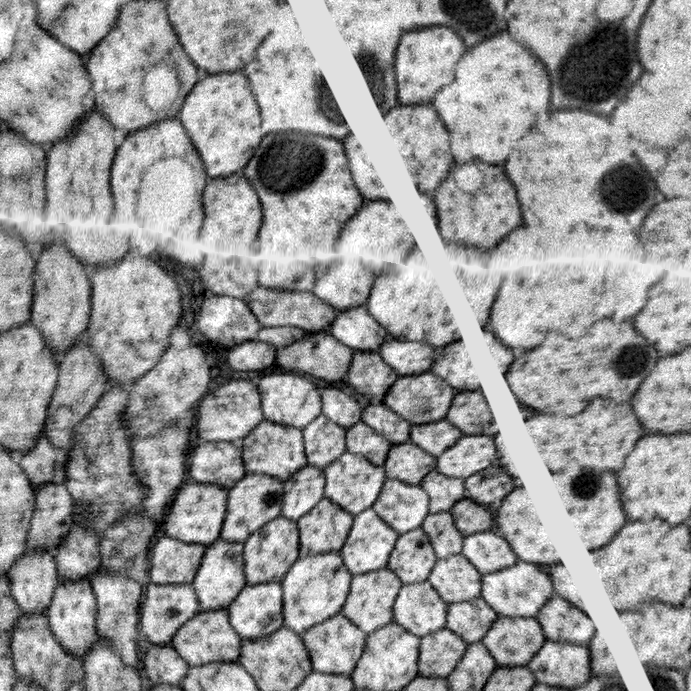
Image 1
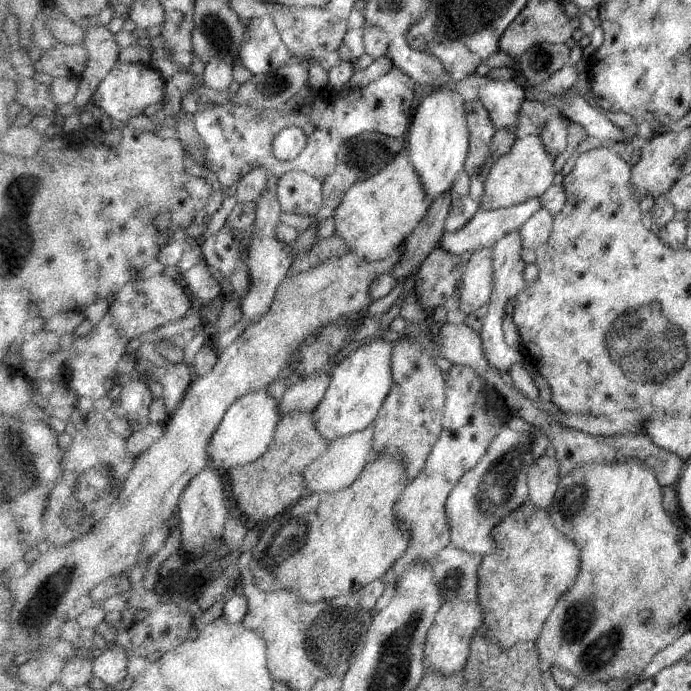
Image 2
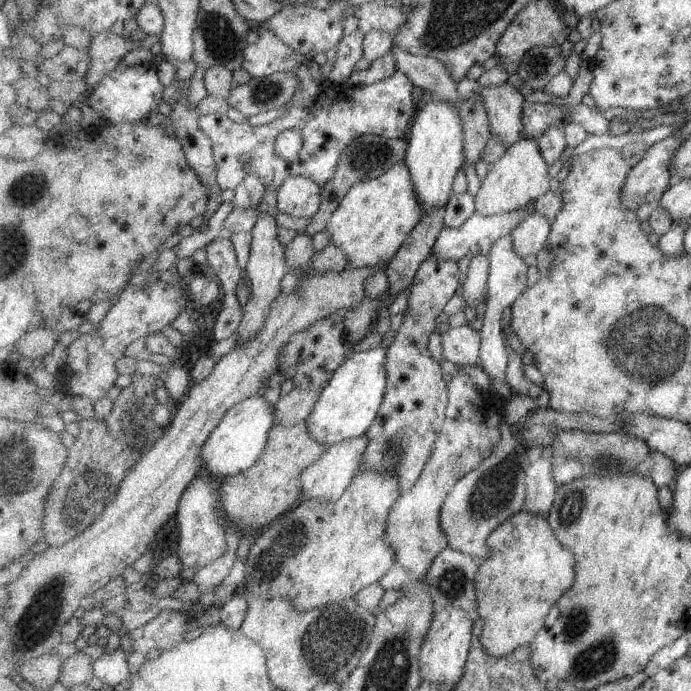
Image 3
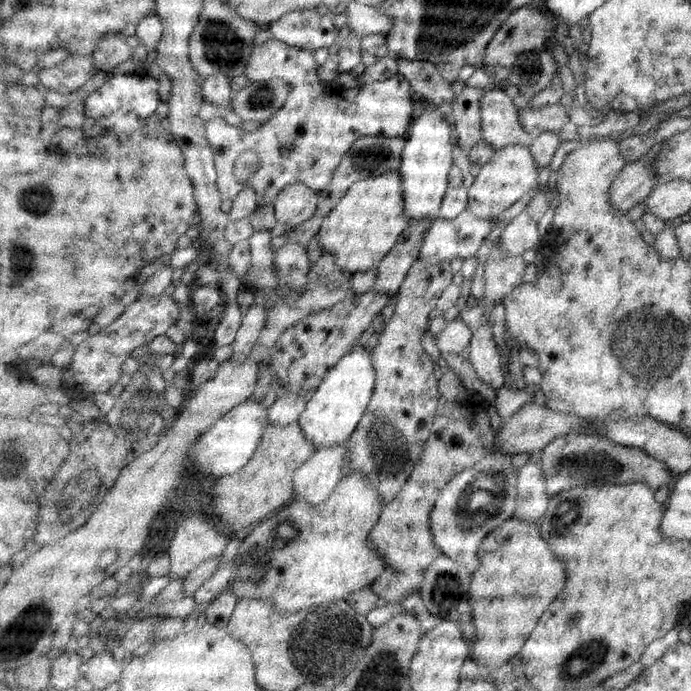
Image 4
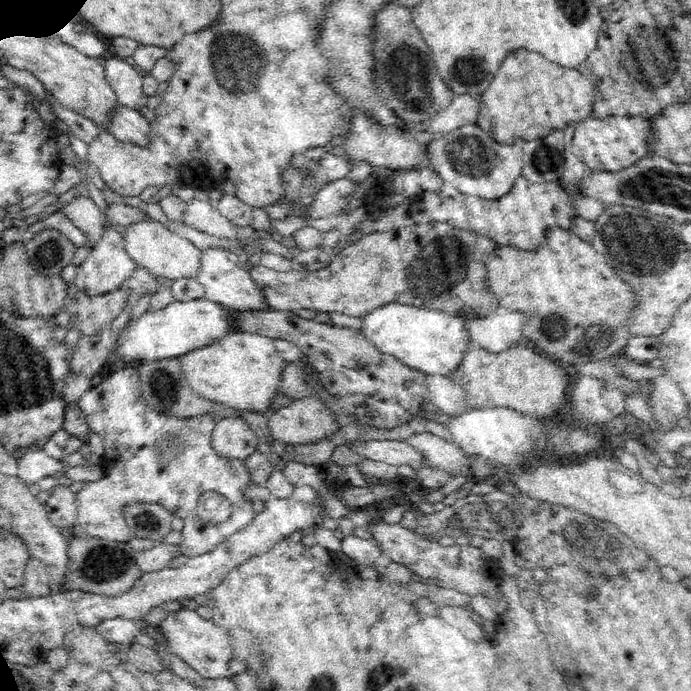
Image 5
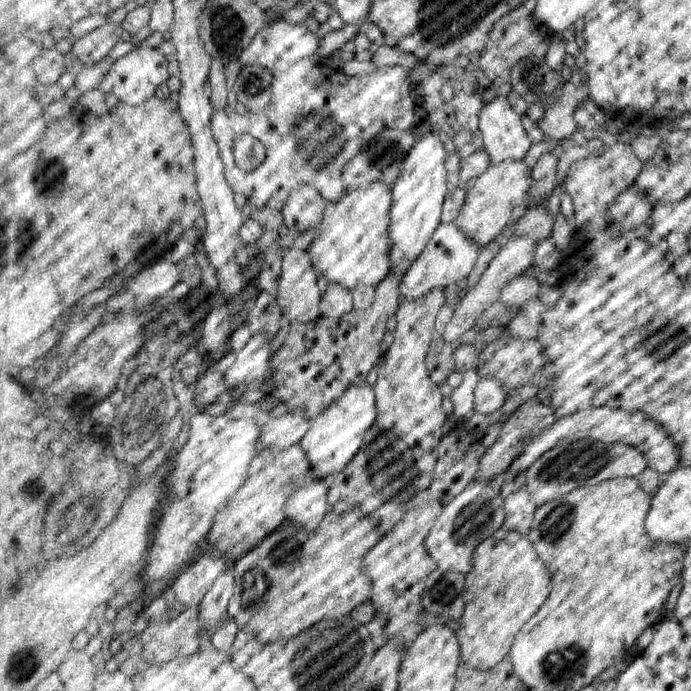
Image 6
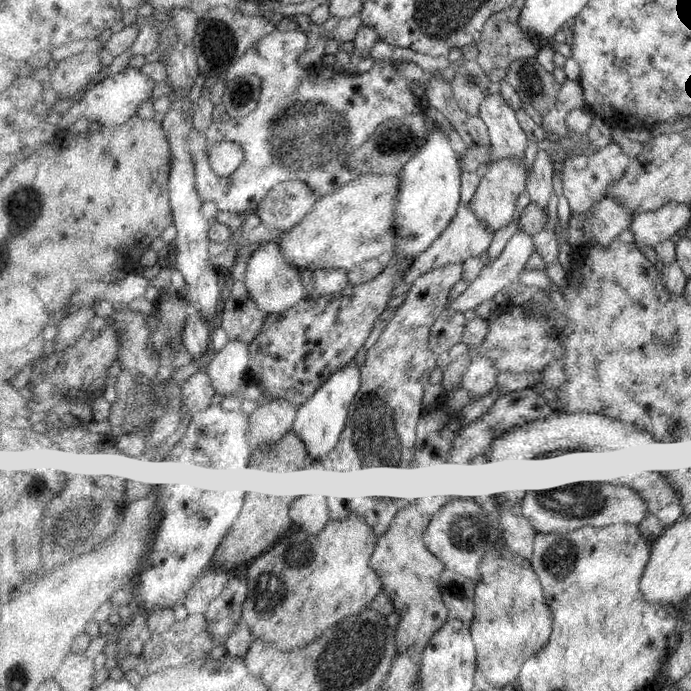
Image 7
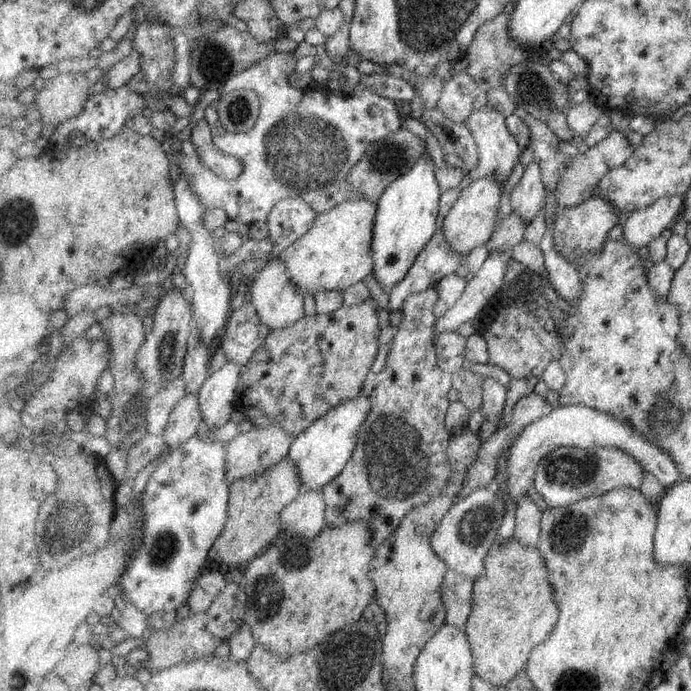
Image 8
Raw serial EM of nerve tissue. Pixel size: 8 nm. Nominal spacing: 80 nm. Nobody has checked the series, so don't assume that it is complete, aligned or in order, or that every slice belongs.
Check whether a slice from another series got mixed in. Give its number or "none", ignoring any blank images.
1

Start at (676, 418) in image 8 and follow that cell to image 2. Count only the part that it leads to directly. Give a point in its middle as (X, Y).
(604, 282)

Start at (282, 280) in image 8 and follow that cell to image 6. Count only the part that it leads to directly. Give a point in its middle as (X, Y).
(300, 297)

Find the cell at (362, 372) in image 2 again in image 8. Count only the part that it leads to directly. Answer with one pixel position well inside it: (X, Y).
(322, 453)

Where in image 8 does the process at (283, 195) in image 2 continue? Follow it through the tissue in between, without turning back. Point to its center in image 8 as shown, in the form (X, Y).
(292, 220)

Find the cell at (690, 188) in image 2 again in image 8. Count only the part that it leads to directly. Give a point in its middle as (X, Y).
(644, 226)

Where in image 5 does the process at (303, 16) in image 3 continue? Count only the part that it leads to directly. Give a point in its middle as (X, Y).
(61, 504)

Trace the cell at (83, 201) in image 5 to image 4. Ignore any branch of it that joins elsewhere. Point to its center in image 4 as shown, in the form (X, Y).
(537, 120)

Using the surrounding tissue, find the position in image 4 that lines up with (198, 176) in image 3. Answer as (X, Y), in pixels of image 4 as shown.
(199, 183)

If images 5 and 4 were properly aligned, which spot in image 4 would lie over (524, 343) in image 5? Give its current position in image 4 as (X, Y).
(284, 506)

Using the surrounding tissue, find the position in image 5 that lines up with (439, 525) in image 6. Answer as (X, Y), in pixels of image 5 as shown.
(487, 191)

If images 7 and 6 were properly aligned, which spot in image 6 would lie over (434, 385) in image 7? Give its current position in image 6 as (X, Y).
(448, 419)

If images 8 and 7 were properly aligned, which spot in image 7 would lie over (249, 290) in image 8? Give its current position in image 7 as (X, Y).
(239, 280)

